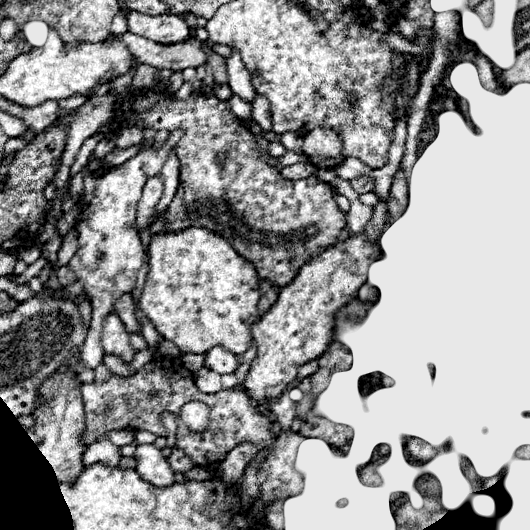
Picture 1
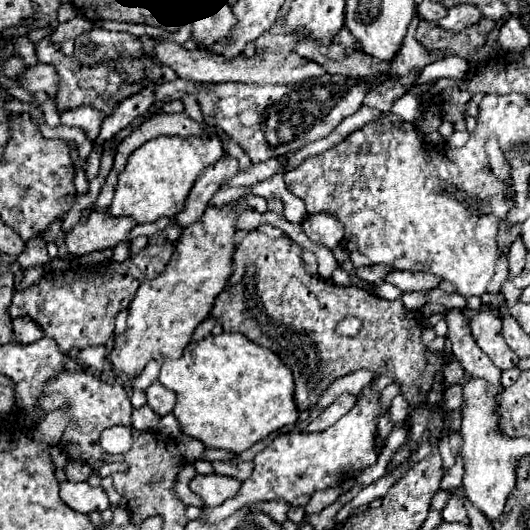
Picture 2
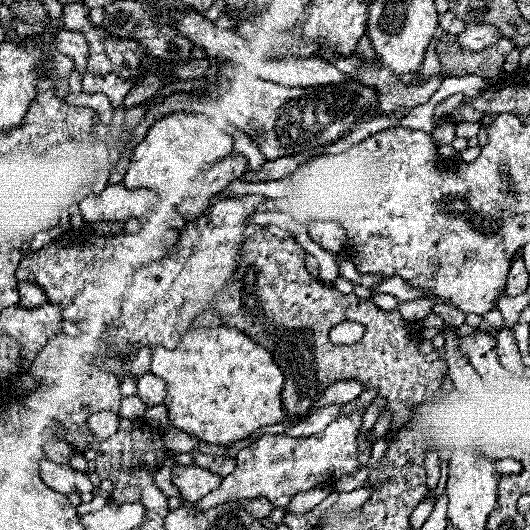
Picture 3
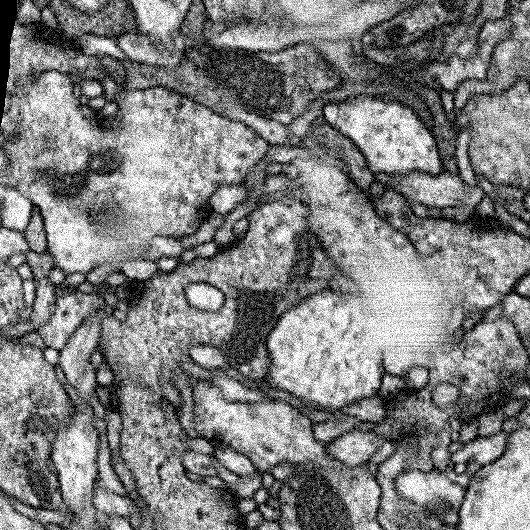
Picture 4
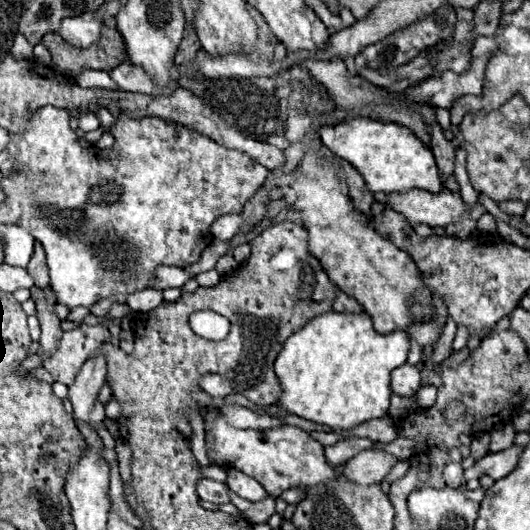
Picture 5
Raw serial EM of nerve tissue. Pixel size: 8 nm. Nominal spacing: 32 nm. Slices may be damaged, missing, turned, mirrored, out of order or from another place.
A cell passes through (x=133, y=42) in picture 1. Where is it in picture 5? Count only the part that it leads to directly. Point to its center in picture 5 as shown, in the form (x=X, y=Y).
(x=84, y=394)

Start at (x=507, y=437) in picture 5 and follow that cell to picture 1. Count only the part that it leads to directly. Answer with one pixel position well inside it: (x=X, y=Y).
(x=179, y=463)

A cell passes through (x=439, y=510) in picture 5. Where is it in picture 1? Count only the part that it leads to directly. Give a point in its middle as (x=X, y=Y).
(x=103, y=450)

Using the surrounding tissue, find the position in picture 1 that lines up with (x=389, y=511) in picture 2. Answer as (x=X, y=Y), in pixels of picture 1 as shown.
(x=35, y=185)

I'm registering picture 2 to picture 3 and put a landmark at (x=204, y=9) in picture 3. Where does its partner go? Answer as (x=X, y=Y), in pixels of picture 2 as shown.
(x=174, y=32)

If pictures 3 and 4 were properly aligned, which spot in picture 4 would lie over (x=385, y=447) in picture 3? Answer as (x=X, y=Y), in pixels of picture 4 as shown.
(x=162, y=408)

